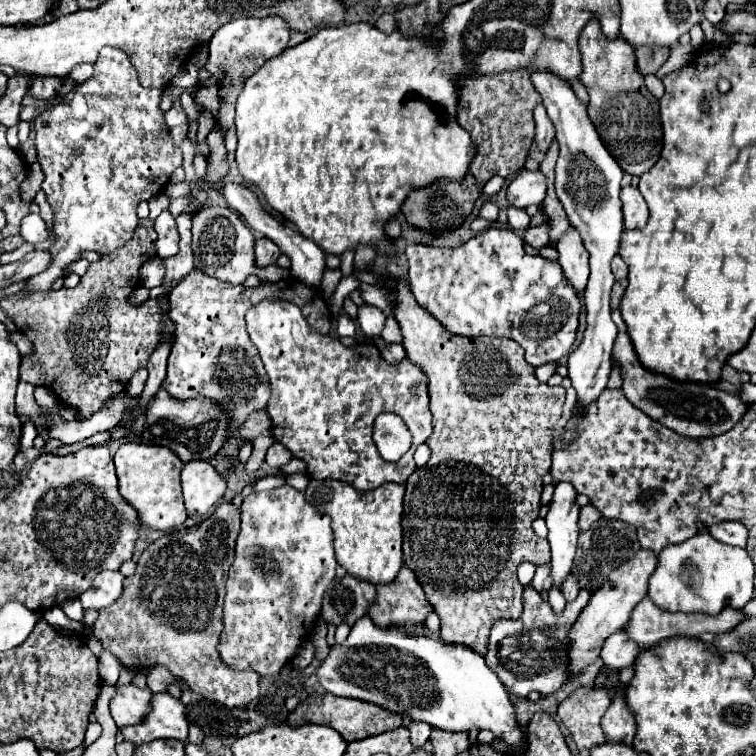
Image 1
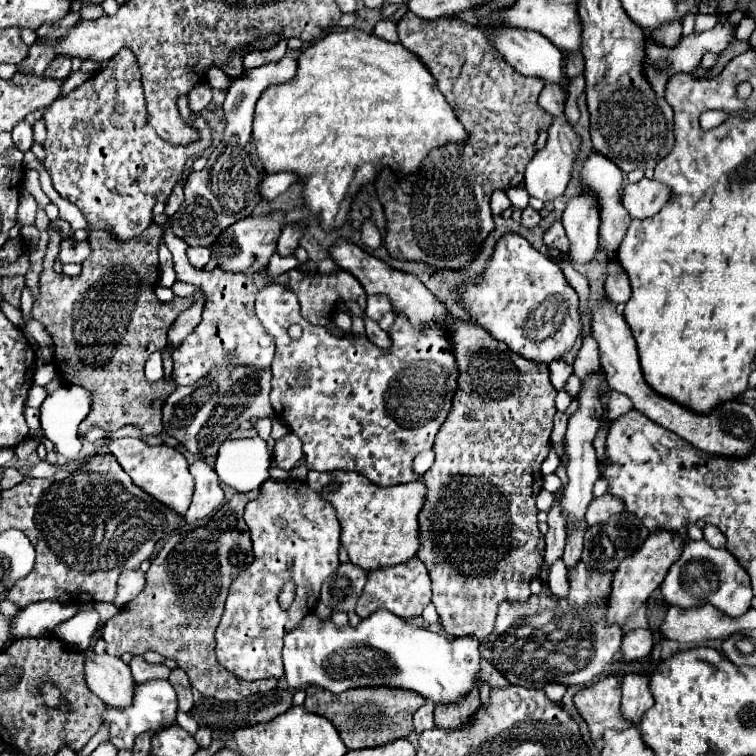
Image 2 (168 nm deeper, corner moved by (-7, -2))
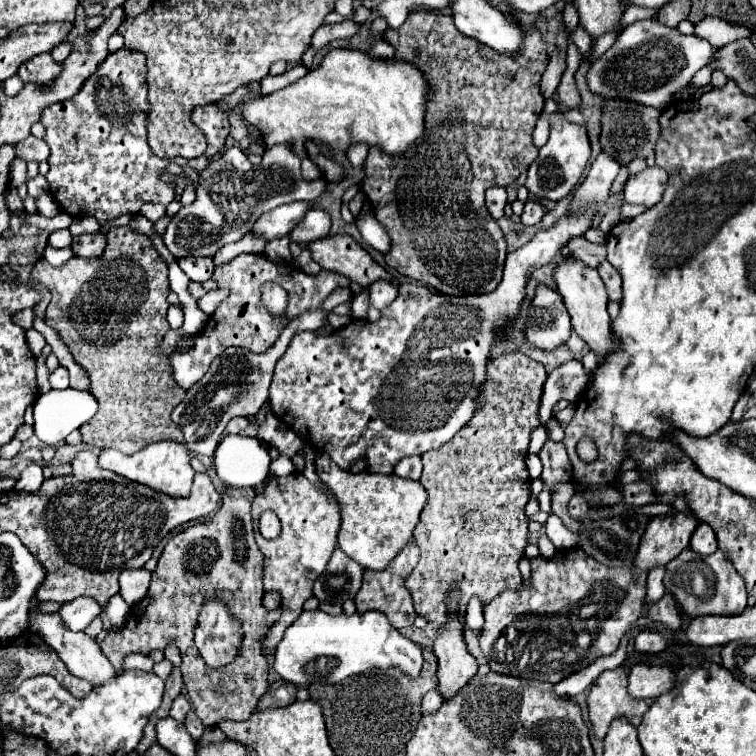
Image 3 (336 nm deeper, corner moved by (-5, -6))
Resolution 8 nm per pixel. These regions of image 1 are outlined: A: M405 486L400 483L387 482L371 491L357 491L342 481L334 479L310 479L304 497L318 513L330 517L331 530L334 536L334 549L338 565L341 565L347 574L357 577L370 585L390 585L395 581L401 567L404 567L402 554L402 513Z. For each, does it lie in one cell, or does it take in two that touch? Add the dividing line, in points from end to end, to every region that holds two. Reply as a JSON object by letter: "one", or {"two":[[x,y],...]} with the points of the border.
{"A":"one"}

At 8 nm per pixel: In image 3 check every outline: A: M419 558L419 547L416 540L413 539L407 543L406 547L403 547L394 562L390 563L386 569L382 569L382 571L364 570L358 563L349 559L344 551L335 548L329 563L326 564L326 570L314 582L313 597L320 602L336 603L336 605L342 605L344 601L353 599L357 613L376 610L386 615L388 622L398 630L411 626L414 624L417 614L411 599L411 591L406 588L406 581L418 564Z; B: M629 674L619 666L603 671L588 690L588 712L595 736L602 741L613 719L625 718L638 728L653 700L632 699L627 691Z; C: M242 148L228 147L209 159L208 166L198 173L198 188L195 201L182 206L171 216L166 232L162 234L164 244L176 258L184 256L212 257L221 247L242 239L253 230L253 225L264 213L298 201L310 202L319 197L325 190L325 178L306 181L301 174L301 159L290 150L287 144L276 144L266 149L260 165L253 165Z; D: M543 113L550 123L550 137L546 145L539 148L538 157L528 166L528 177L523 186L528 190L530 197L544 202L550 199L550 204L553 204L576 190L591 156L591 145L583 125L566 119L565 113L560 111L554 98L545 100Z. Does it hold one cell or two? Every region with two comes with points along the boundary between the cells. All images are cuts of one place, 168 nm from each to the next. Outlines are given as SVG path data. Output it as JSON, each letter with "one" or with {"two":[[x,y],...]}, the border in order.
{"A":{"two":[[364,570],[361,584],[353,599]]},"B":"one","C":"one","D":"one"}

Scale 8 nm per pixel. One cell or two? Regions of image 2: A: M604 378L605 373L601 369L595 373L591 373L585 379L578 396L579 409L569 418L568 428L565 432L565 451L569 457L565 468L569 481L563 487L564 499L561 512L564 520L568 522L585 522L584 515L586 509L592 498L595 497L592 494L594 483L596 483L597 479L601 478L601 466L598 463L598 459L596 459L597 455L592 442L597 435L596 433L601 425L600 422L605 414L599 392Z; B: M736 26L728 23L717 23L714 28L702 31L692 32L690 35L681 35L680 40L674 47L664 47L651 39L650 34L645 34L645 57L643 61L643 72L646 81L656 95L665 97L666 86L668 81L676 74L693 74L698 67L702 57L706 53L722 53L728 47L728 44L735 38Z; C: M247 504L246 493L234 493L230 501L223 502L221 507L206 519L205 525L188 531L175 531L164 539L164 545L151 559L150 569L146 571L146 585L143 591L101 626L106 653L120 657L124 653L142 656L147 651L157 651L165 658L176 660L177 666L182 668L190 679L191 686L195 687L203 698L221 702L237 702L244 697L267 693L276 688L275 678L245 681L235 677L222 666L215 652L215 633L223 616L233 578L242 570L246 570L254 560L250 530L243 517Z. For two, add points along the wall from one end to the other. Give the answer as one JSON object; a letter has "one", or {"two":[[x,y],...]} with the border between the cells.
{"A":"one","B":"one","C":"one"}

